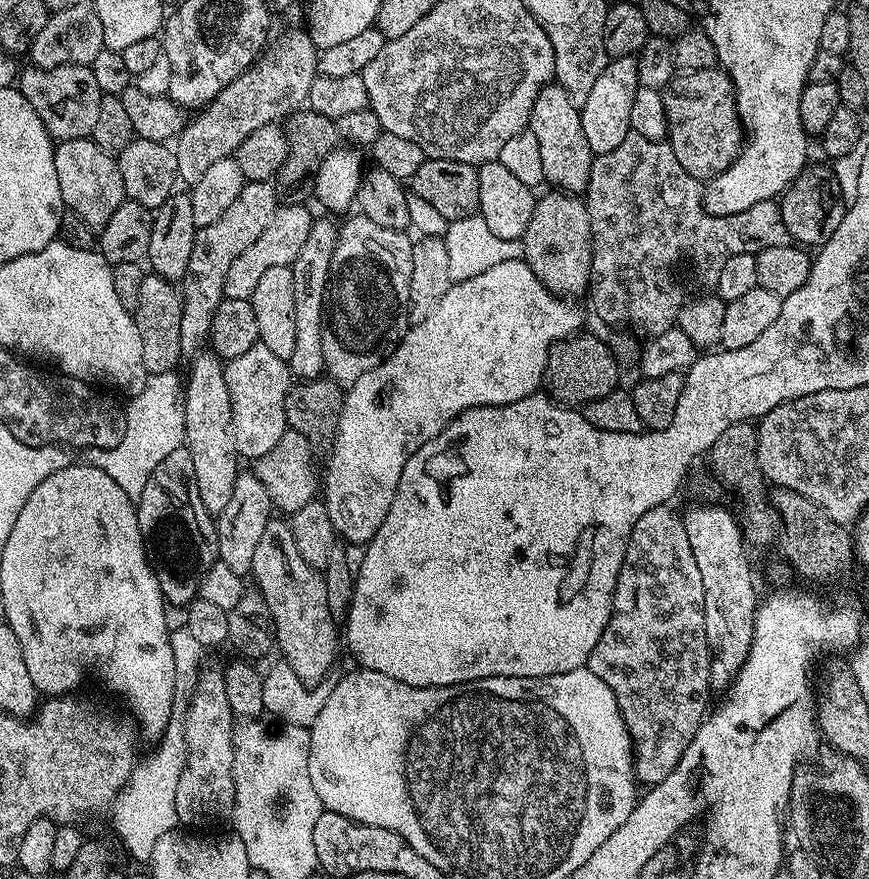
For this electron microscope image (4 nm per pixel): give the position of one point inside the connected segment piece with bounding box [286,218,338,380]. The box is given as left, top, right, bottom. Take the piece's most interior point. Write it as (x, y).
(311, 269)

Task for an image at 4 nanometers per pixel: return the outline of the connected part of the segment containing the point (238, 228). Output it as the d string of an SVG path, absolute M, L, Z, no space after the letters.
M249 180L242 186L238 198L222 213L218 222L210 222L210 226L196 229L194 250L190 253L190 266L186 266L186 274L180 288L182 300L182 350L181 357L191 358L205 351L209 343L210 326L214 322L214 310L224 300L226 286L226 270L254 242L262 230L274 218L278 207L278 188L272 180Z

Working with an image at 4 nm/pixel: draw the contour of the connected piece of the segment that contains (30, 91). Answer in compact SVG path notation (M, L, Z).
M82 64L57 68L28 66L25 72L23 69L19 73L18 87L26 102L34 106L38 118L42 118L53 141L82 140L91 137L94 126L98 123L98 106L102 95L91 67Z

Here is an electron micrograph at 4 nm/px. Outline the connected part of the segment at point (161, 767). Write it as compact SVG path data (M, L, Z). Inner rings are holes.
M173 718L160 736L156 748L146 760L137 763L128 784L116 795L110 809L112 828L124 848L136 860L151 861L154 845L162 834L173 831L177 827L174 794L180 781L180 771L186 762L186 746L184 745L184 721Z

